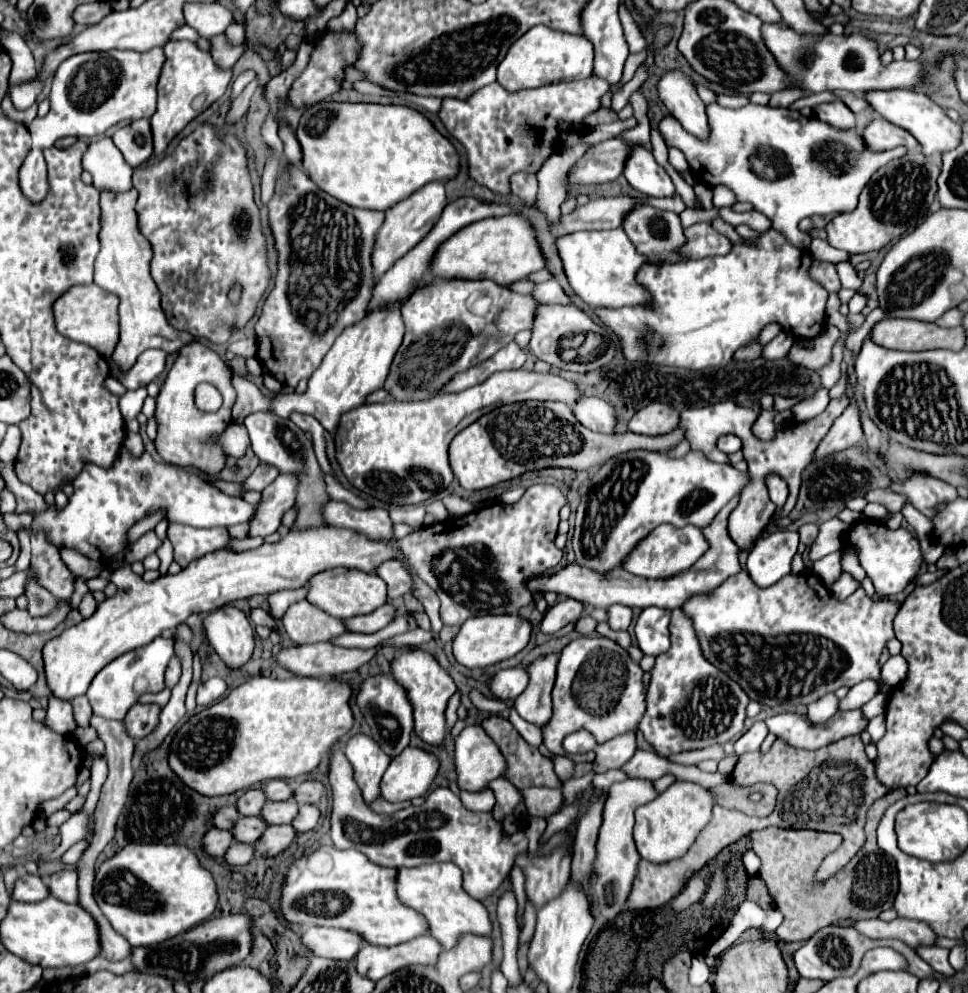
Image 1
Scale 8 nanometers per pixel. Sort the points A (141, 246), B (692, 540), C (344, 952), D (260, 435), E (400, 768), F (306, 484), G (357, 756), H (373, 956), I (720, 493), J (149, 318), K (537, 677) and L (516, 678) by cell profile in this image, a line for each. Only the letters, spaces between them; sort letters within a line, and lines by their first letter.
A J
B
C
D F
E
G
H
I
K
L

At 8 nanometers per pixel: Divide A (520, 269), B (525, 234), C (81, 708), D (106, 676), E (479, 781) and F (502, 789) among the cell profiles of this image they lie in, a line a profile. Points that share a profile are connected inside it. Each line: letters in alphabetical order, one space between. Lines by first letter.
A B
C
D
E
F

